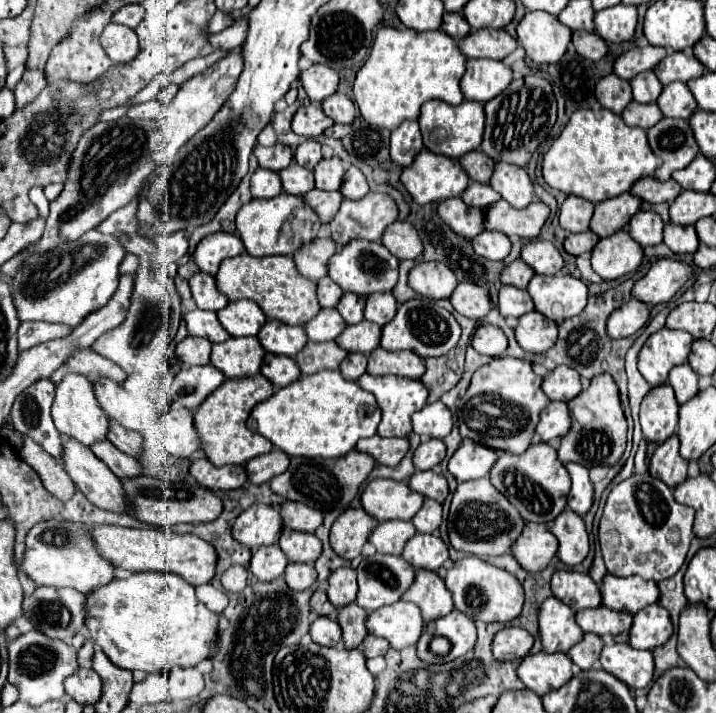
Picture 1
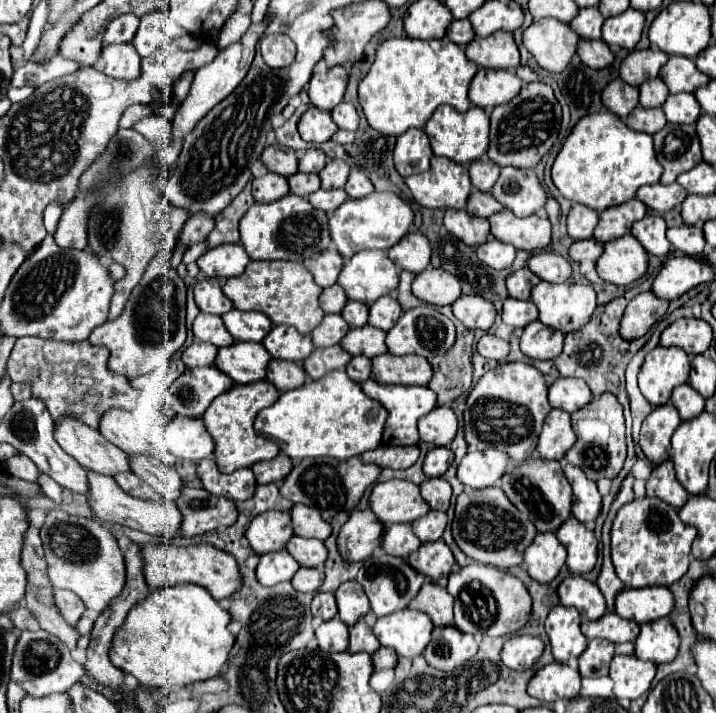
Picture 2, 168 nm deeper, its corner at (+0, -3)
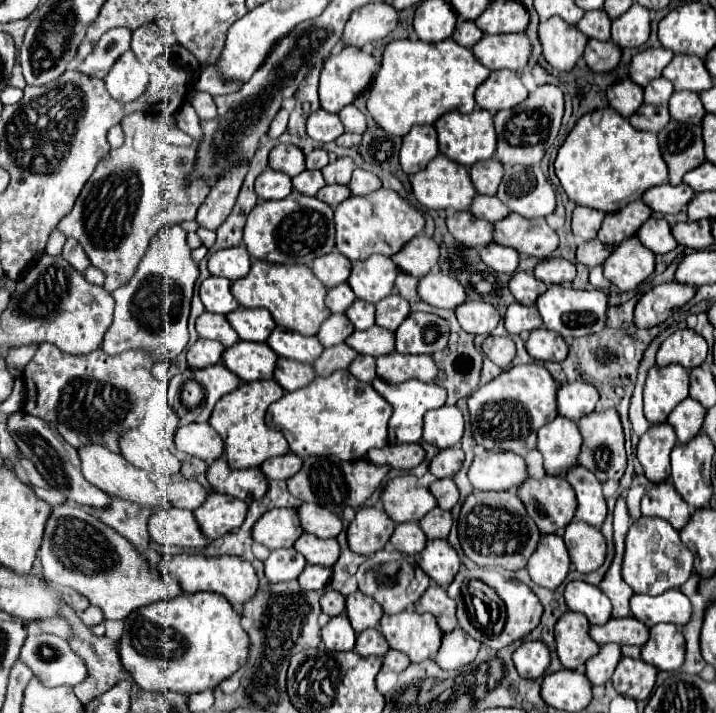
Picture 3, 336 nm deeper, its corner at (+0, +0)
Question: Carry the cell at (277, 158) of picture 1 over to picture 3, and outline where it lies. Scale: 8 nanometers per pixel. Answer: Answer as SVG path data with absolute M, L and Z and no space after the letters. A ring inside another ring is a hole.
M280 143L270 151L270 169L274 171L282 171L290 177L302 173L304 167L304 153L294 147L292 143Z

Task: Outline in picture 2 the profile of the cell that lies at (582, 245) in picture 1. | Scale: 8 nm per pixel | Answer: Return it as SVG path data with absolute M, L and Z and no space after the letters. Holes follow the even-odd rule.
M578 240L570 246L570 258L574 262L582 262L582 260L590 260L596 262L600 258L600 254L604 252L604 244L600 240Z

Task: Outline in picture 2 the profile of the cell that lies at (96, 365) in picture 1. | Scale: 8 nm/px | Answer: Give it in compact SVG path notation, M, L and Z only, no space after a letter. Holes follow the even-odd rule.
M18 338L12 354L8 358L8 374L12 378L12 382L26 382L32 386L32 396L44 400L46 410L50 412L50 416L54 418L54 422L58 424L64 416L72 416L84 424L88 424L90 428L98 430L100 418L112 410L132 410L136 400L138 400L138 390L130 386L130 380L122 374L116 374L108 368L108 350L104 346L94 346L90 342L76 342L76 344L66 344L66 342L50 342L44 338Z

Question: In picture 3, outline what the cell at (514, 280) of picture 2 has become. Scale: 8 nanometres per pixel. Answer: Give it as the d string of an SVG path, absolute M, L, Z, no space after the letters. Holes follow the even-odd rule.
M516 271L516 273L510 277L508 289L512 291L512 295L516 297L518 303L522 303L522 305L532 305L532 303L536 301L536 297L546 291L546 285L544 285L542 281L538 281L532 273Z

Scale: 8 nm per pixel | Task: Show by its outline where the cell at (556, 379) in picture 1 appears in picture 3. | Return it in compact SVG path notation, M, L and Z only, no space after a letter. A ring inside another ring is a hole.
M568 383L558 389L558 413L578 421L582 415L594 411L598 403L598 391L590 383Z

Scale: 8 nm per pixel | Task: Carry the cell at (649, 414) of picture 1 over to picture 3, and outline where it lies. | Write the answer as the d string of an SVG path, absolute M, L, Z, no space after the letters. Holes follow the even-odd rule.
M668 423L650 425L646 435L642 435L636 455L652 483L660 483L670 477L670 451L674 443L676 435Z

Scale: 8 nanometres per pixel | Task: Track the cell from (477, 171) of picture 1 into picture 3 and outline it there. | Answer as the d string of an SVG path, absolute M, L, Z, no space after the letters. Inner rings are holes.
M496 157L470 167L470 179L472 179L476 191L484 193L484 195L496 195L502 175L504 175L502 163Z

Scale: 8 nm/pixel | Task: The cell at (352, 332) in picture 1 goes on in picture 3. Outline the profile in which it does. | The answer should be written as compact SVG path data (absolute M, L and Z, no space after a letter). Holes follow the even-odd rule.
M372 325L364 331L354 331L346 343L356 349L358 353L366 353L372 357L388 355L394 351L394 333L388 329L382 329L378 325Z

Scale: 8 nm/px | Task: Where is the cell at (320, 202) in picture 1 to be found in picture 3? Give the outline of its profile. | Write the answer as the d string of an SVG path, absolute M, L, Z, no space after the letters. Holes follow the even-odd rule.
M324 185L318 193L318 199L322 199L324 203L328 203L330 207L336 207L338 203L342 203L344 199L350 197L350 189L346 185Z

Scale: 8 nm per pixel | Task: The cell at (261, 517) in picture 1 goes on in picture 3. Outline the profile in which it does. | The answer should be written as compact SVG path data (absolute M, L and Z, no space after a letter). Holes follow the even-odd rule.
M270 509L252 527L252 539L270 551L292 547L300 535L302 527L296 509Z

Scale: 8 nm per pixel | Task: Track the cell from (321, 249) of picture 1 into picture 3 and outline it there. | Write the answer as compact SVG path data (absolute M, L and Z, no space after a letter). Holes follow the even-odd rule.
M332 251L330 255L322 255L318 259L314 259L312 263L312 271L314 275L328 287L332 289L334 285L340 285L348 279L352 269L350 259L346 259L342 253Z

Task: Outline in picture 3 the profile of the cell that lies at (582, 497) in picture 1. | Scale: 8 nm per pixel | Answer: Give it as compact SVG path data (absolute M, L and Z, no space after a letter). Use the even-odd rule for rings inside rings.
M574 465L566 473L566 479L576 491L576 517L588 525L600 527L606 519L606 501L602 495L600 481L594 477L592 471L586 471L586 467L580 465Z

